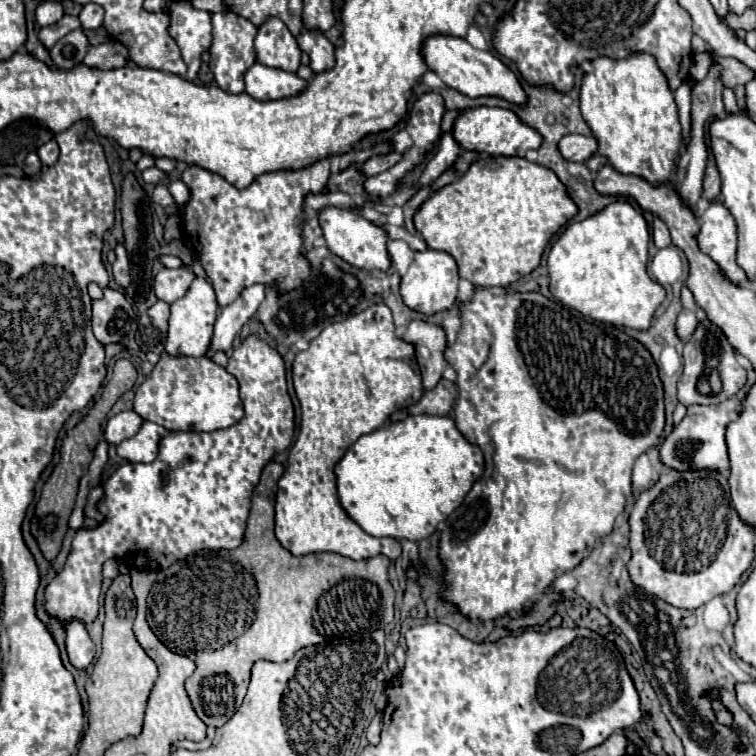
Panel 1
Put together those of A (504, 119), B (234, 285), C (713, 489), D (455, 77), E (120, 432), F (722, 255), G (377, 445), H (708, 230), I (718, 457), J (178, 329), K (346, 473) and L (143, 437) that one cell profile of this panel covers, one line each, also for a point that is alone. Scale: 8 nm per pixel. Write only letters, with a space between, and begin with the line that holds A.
A
B
C
D
E
F H
G K
I
J
L

